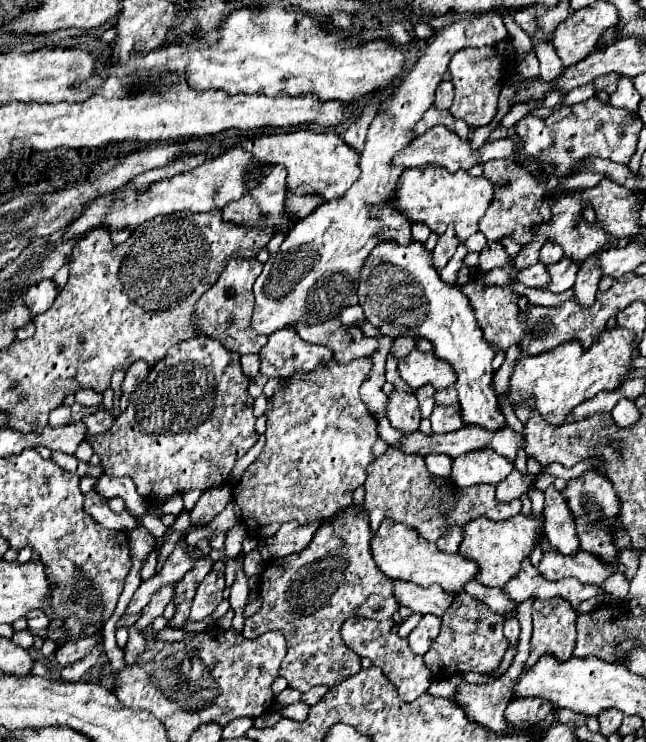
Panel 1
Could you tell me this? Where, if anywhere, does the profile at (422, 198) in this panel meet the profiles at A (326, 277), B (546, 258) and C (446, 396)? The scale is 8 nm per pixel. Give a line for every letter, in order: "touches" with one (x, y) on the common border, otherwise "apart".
A: touches (395, 198)
B: apart
C: apart

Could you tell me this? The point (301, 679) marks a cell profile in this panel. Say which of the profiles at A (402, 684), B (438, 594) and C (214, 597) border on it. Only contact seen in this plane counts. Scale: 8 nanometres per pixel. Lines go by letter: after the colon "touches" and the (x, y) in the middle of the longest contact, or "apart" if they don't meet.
A: touches (357, 616)
B: touches (395, 594)
C: apart

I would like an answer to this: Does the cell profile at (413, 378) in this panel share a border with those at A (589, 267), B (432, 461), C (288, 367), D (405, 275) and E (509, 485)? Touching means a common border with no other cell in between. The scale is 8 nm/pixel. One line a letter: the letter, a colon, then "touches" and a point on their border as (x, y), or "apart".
A: apart
B: apart
C: apart
D: touches (448, 364)
E: apart

